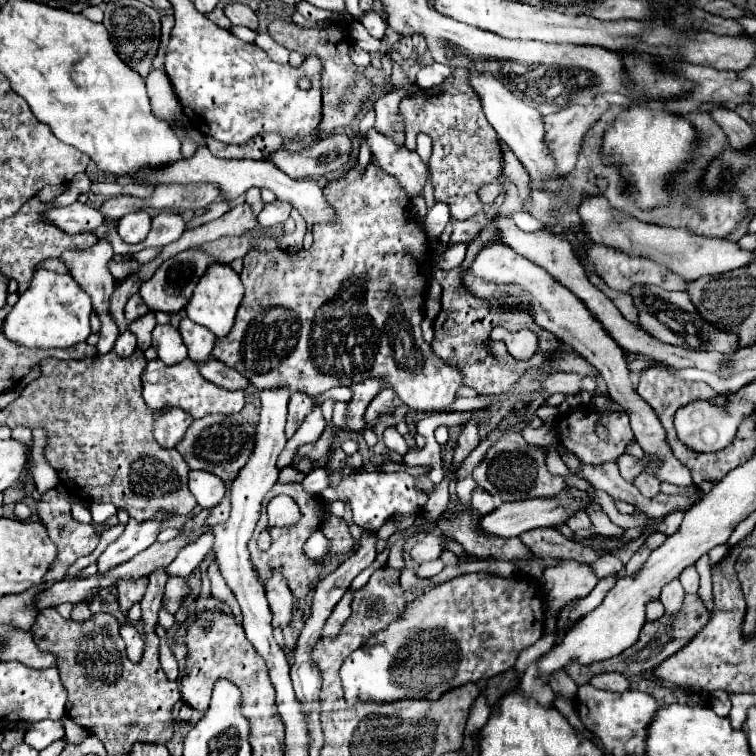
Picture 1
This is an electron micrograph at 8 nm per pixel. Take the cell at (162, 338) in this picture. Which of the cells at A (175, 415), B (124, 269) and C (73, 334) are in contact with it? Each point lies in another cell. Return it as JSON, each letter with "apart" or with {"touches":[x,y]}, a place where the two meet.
{"A":"apart","B":"apart","C":"apart"}

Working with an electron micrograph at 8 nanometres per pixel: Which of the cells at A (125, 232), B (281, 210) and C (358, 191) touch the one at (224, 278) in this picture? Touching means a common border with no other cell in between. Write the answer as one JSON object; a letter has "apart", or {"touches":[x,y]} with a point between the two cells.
{"A":"apart","B":"apart","C":{"touches":[237,308]}}

